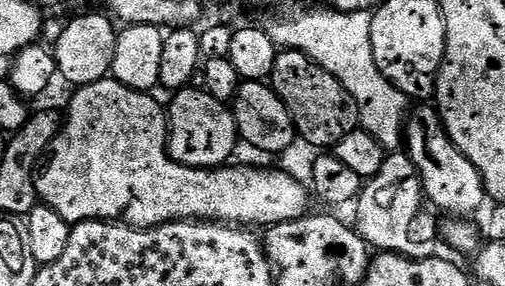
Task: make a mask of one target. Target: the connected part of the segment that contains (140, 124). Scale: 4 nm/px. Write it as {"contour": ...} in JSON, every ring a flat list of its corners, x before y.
{"contour":[[109,76,89,86,81,86,73,94,76,95,68,106,68,118,66,114,42,169,35,175,37,199,43,205,54,208,62,220,75,224,125,218,127,225,148,230,151,226,185,220,228,224,233,221,232,214,240,214,234,218,235,225,267,228,309,213,309,187,279,168,268,171,259,170,256,166,229,164,214,170,199,170,174,161,168,155,168,116,165,107,159,106,151,93,126,88]]}

